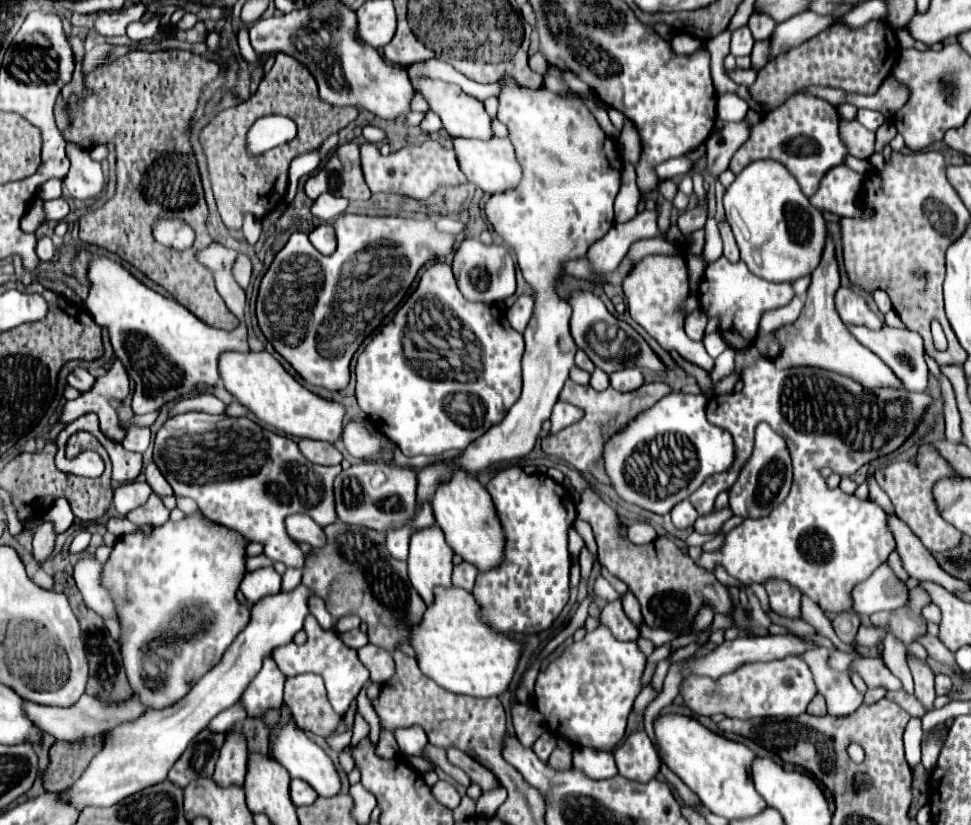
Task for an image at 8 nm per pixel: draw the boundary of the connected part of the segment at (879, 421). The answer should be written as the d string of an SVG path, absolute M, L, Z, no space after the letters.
M767 359L757 361L753 367L743 371L743 391L713 395L711 409L707 403L707 421L727 429L733 437L735 445L735 463L731 471L723 471L723 475L713 475L689 497L699 515L709 513L713 509L713 501L721 491L727 491L735 481L753 451L753 433L757 423L767 421L787 443L791 449L793 482L787 499L767 517L767 519L747 519L743 525L737 525L727 533L725 545L717 553L703 552L697 565L713 569L713 565L721 563L731 577L735 577L743 585L759 583L763 585L769 579L787 581L791 587L801 589L807 597L811 597L825 611L851 611L851 591L855 583L867 579L895 549L895 539L887 527L887 513L870 499L861 500L854 494L848 495L839 489L827 489L825 479L817 469L823 465L837 471L841 467L841 475L855 473L861 465L893 453L917 427L927 403L931 397L925 393L909 393L907 389L875 389L867 391L853 379L843 375L835 375L815 367L793 367L793 369L777 369Z

